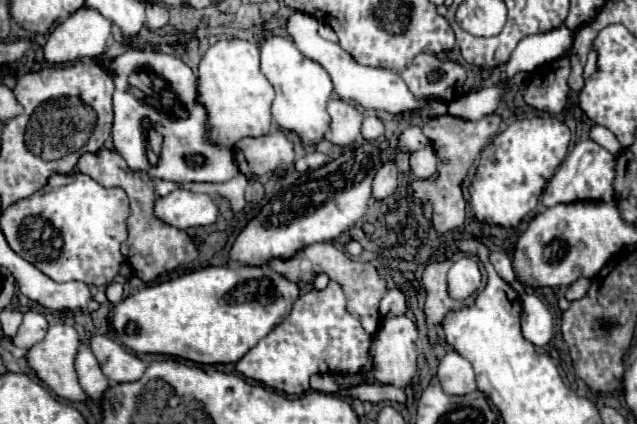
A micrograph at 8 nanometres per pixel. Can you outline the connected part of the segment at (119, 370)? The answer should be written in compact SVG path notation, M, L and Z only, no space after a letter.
M94 334L90 338L90 348L100 362L104 376L112 382L136 382L146 370L146 364L136 354L126 352L108 336Z

